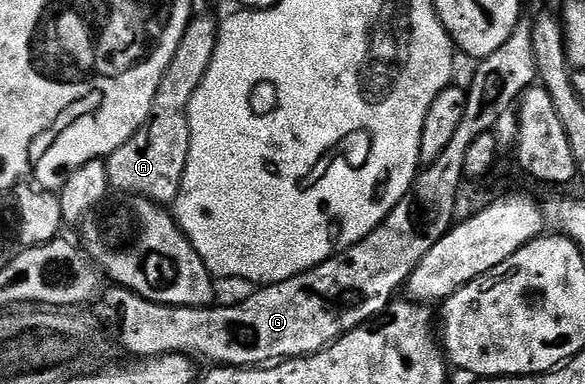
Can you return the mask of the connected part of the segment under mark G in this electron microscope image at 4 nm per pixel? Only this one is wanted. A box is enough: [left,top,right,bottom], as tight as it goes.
[106,22,537,368]

